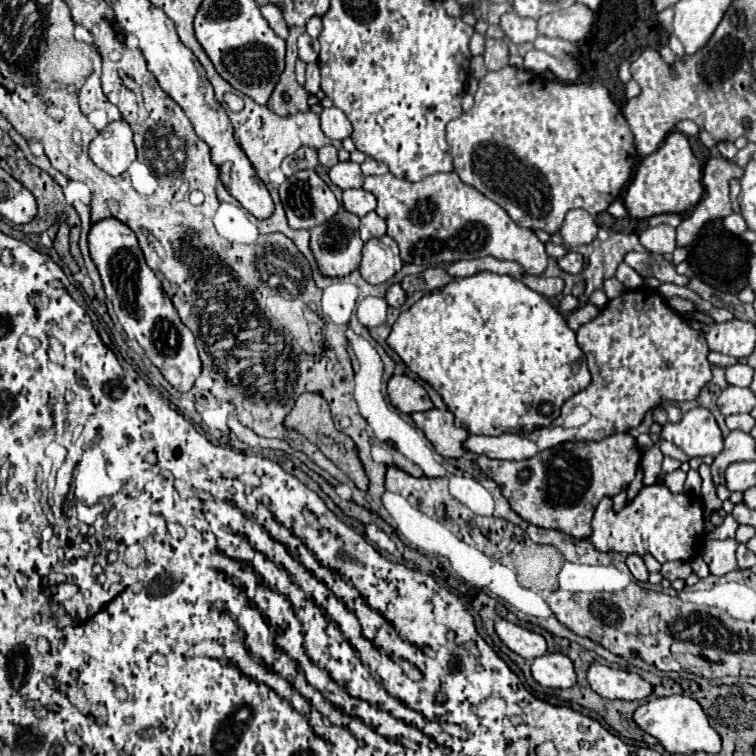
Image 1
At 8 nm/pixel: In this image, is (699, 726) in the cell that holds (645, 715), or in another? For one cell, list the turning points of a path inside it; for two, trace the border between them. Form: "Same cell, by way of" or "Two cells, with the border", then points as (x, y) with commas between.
Same cell, by way of (681, 711)

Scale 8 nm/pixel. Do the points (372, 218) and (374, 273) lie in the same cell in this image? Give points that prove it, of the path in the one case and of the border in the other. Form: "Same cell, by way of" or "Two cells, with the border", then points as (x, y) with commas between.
Two cells, with the border (365, 243), (368, 242), (368, 240), (381, 238), (382, 236), (387, 235)

